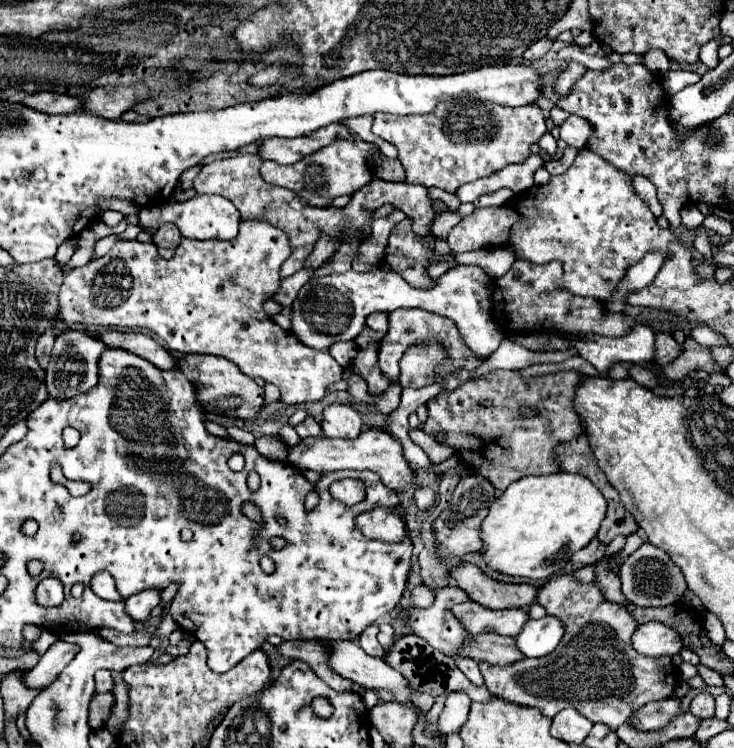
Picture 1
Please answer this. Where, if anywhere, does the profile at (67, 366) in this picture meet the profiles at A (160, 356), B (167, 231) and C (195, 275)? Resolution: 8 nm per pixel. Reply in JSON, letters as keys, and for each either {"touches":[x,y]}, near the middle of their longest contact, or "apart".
{"A":{"touches":[98,340]},"B":"apart","C":{"touches":[79,327]}}

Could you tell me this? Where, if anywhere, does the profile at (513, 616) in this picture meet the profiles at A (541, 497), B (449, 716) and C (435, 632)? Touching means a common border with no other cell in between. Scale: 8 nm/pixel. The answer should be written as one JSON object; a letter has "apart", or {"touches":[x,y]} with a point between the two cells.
{"A":"apart","B":"apart","C":{"touches":[455,617]}}

